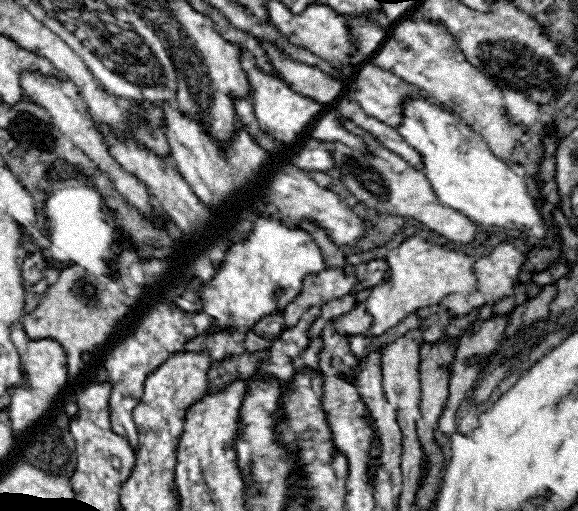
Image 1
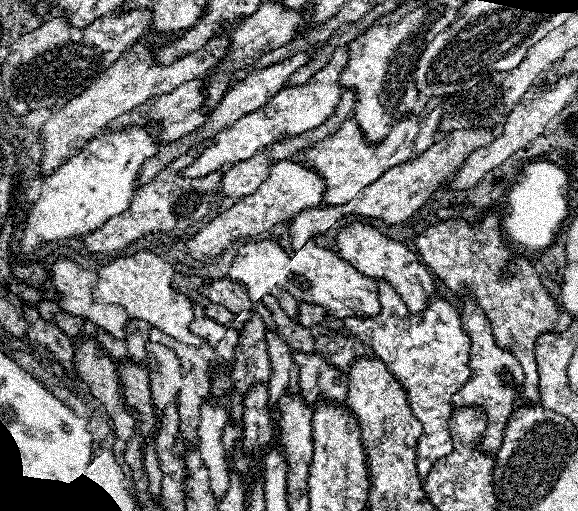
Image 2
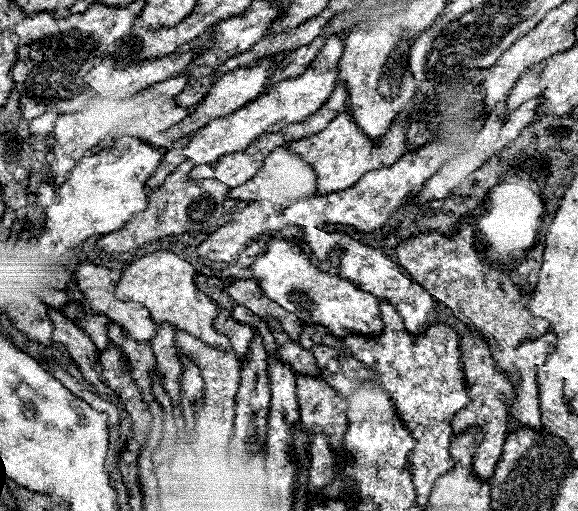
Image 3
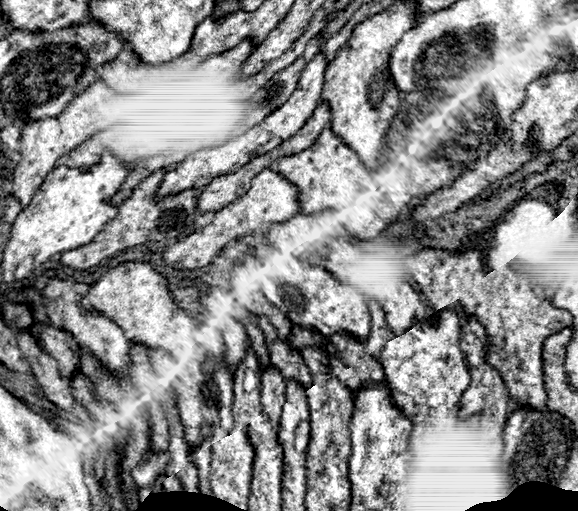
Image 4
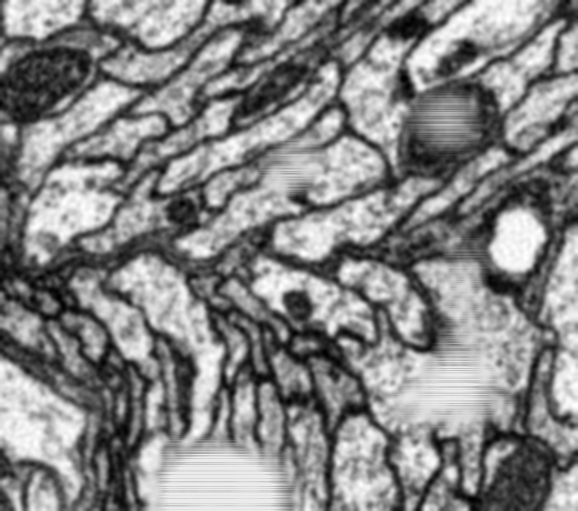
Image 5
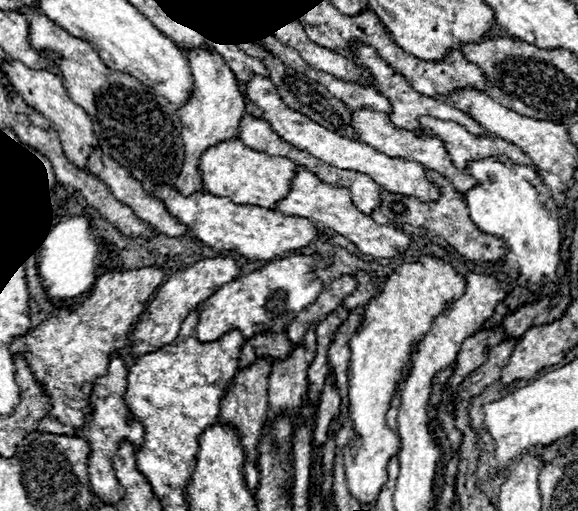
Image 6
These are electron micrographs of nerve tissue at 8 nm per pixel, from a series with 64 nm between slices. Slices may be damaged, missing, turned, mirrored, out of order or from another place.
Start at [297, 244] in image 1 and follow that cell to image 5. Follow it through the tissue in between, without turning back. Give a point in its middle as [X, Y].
[310, 303]

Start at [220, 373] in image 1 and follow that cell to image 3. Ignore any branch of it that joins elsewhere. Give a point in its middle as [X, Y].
[321, 410]

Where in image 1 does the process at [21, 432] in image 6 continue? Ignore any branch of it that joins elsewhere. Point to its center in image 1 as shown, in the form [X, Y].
[43, 359]

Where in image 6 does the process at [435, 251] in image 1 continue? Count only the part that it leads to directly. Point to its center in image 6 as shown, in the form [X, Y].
[397, 318]

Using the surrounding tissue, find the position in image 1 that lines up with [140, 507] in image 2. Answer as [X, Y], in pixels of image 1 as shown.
[436, 508]

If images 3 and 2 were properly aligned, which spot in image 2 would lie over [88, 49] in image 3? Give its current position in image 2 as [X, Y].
[88, 64]

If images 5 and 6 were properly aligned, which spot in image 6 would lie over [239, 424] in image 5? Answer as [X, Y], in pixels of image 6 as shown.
[333, 420]

